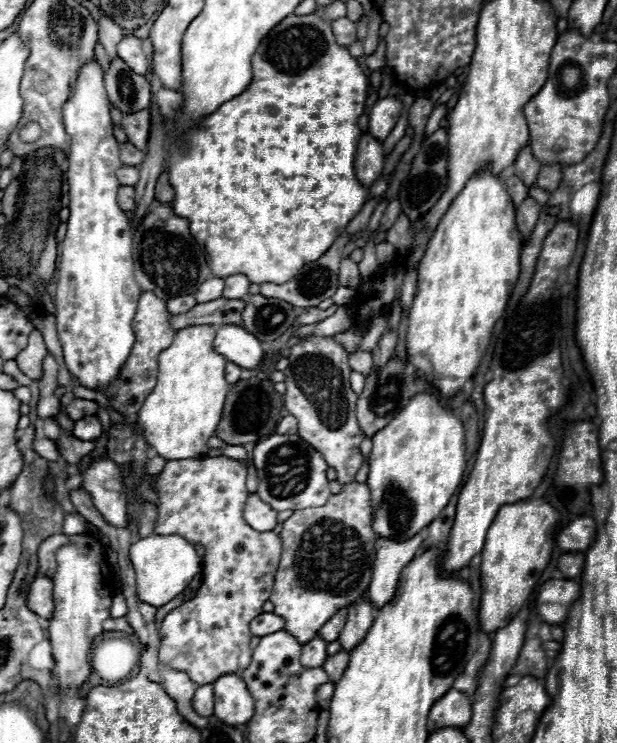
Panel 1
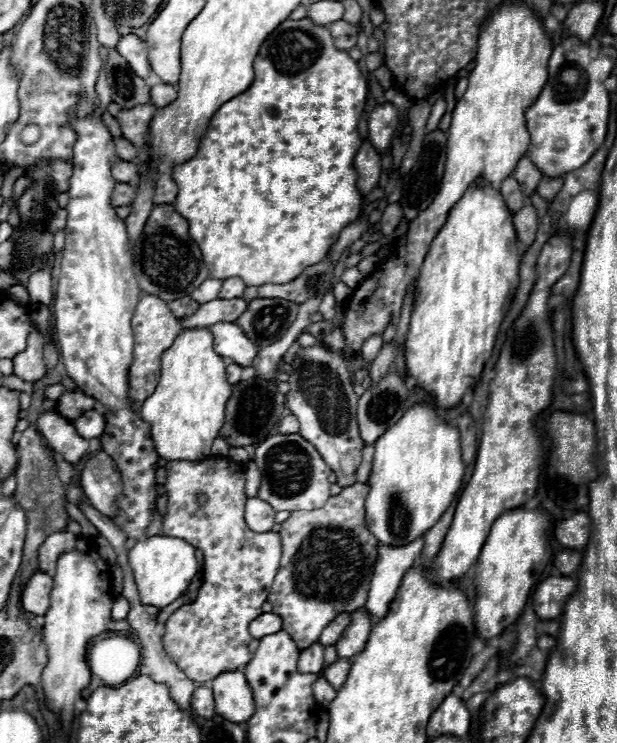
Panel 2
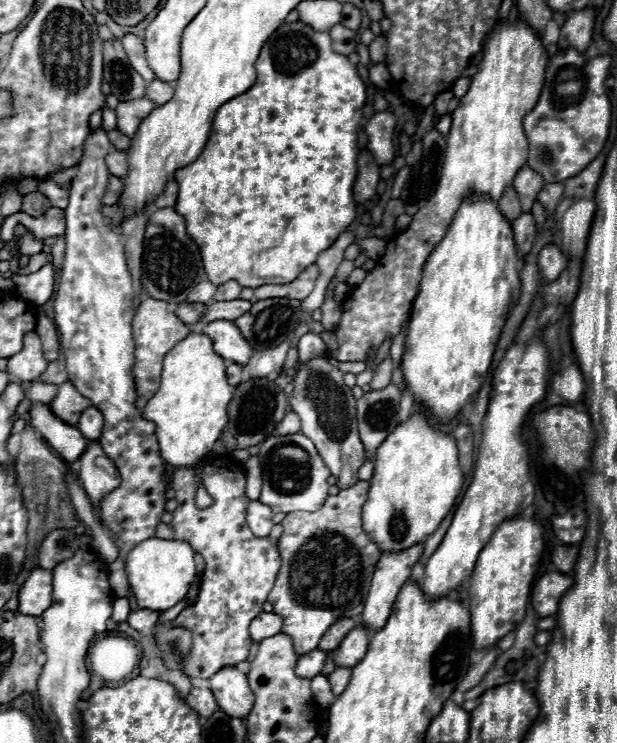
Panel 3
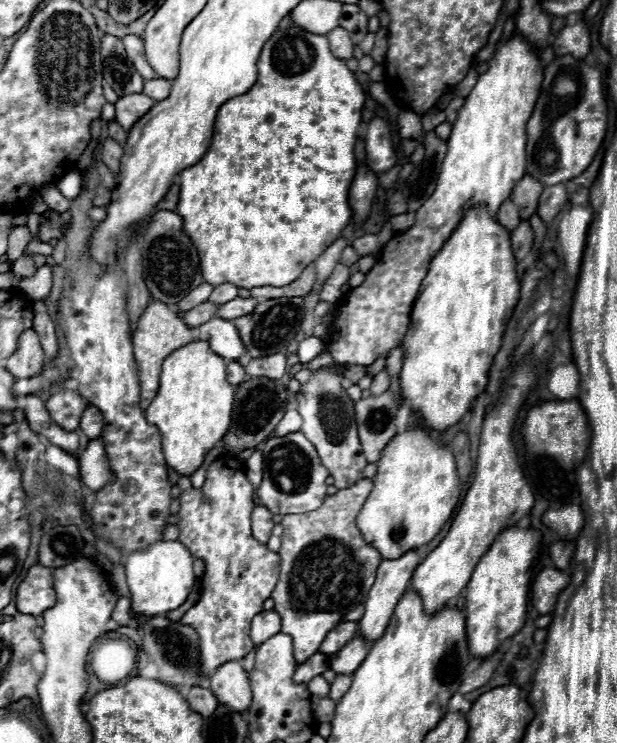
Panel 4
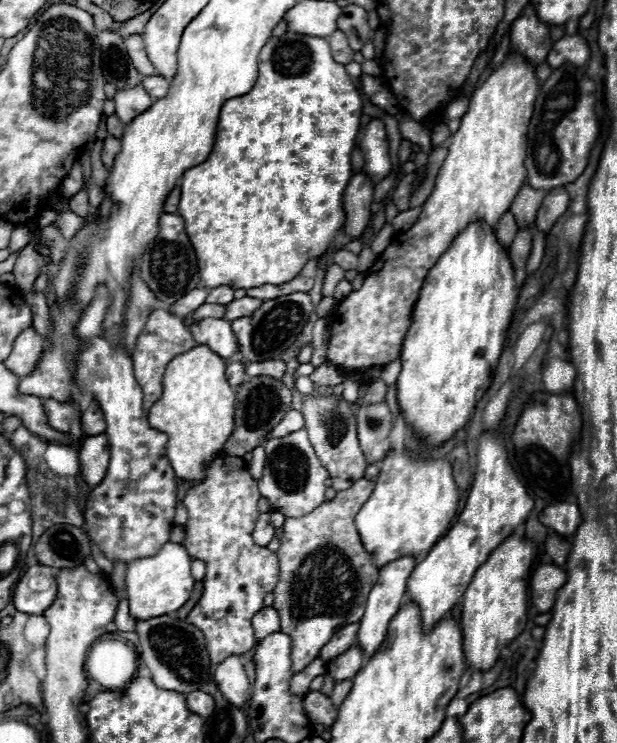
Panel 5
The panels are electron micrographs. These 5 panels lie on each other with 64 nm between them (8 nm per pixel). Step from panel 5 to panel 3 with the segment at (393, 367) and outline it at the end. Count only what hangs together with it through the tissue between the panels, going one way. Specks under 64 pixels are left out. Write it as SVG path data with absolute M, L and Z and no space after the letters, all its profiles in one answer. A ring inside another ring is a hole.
M402 330L400 336L396 336L396 338L392 340L392 346L390 346L390 358L392 358L394 368L398 368L400 362L402 362L402 350L404 350L404 338L406 338L404 334L406 334L406 330Z

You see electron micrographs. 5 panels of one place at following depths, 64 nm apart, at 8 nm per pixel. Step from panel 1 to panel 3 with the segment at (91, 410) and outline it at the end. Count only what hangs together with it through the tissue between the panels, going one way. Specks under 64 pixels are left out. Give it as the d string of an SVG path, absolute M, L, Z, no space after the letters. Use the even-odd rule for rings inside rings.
M64 382L60 384L58 388L58 394L54 396L54 400L48 404L52 414L66 422L68 426L76 426L78 424L78 418L80 414L90 406L88 404L88 398L80 396L80 392L76 392L76 388L70 384L70 382Z

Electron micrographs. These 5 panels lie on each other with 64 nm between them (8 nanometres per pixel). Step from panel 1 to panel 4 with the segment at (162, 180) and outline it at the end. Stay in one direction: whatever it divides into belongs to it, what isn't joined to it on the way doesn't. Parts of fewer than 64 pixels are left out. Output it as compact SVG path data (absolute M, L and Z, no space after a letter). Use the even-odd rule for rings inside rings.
M174 184L174 186L168 190L168 194L164 196L164 200L162 200L156 208L158 208L158 210L176 210L178 194L180 194L180 186L178 186L178 184Z

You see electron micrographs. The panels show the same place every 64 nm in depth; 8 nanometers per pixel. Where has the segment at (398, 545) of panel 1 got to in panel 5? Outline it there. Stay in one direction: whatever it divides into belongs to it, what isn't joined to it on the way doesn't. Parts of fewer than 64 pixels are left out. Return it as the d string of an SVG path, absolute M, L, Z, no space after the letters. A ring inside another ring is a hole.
M400 558L400 560L394 560L390 564L386 564L382 570L380 570L380 578L376 582L376 586L372 588L370 596L368 596L368 602L366 602L366 612L360 620L360 630L358 630L358 646L362 648L364 656L366 658L372 658L380 644L384 642L384 636L388 632L388 624L392 620L392 616L400 610L400 604L404 600L404 594L406 594L406 582L408 582L408 576L412 574L412 568L416 566L416 558Z

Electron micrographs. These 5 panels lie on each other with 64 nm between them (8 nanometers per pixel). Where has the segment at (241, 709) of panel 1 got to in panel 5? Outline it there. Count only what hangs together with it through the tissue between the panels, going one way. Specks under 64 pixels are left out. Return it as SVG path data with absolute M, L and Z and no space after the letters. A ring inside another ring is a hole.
M228 656L226 660L222 660L216 668L214 674L214 682L220 688L220 692L224 694L224 698L230 704L236 704L238 708L244 706L244 702L248 700L250 692L250 682L246 676L246 670L240 662L240 656Z

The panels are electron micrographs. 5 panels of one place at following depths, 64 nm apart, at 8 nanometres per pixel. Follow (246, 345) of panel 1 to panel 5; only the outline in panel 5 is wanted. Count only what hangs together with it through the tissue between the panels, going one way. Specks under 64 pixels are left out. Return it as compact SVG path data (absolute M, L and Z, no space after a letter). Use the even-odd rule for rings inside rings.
M204 318L198 320L196 324L190 324L190 332L198 344L208 346L212 352L216 352L222 358L230 358L238 354L236 352L238 344L228 320Z

